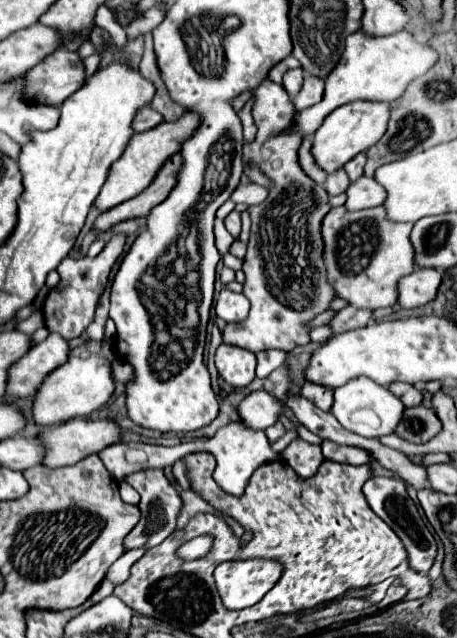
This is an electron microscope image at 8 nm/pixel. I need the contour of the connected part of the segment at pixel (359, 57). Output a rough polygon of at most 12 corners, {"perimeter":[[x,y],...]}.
{"perimeter":[[407,28],[347,38],[323,100],[297,112],[311,136],[353,100],[393,102],[439,54]]}

